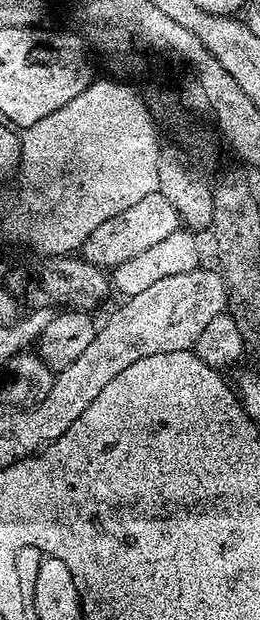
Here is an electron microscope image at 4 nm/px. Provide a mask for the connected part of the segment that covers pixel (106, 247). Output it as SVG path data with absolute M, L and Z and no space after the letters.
M153 193L149 196L141 196L137 204L125 208L117 216L109 216L105 224L97 224L93 232L83 242L81 247L81 257L87 262L92 262L100 268L114 268L125 264L125 260L133 260L133 256L145 252L148 248L153 248L160 240L165 240L173 236L181 228L177 208L165 200L165 196Z

